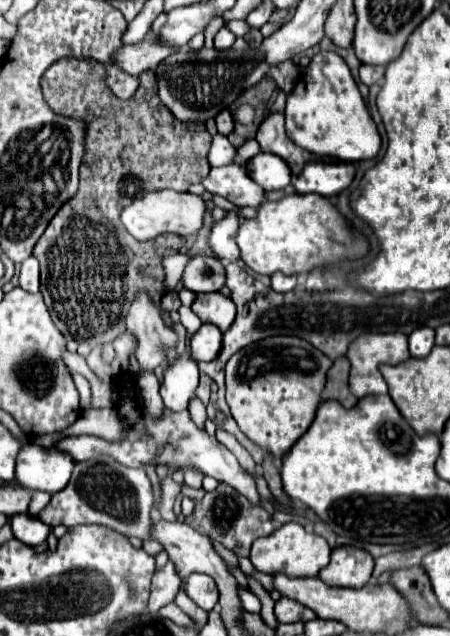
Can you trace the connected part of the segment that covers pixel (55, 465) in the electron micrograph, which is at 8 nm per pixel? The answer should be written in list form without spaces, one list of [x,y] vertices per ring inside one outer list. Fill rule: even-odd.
[[[24,444],[16,460],[16,478],[28,490],[42,490],[48,494],[60,492],[72,476],[72,456],[38,444]]]

